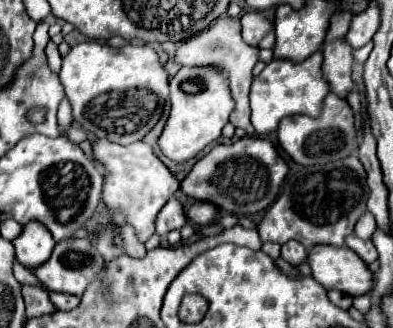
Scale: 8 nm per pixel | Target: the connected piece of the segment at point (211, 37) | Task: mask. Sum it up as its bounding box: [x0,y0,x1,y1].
[174,16,258,136]

